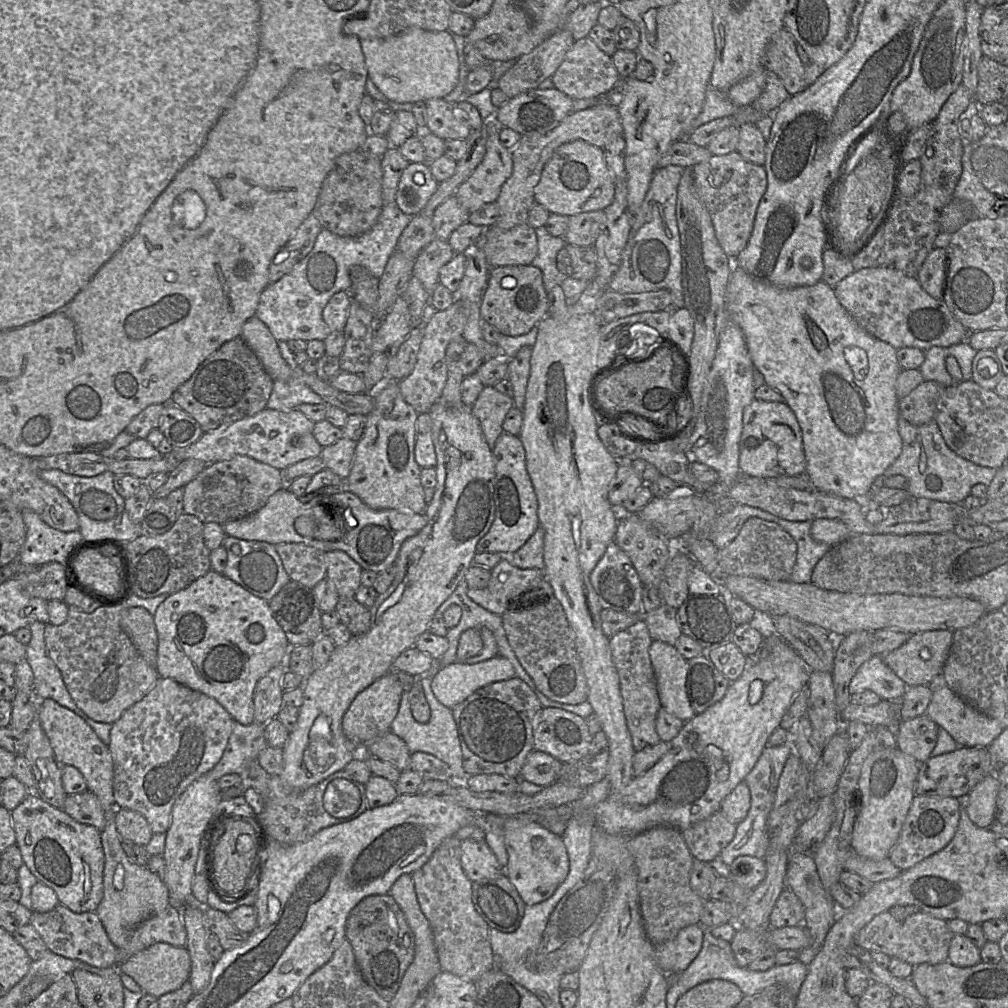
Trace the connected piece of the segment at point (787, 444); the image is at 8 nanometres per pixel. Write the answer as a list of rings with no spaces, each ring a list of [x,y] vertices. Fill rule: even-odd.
[[[754,398],[744,409],[739,442],[739,468],[743,476],[764,479],[805,475],[802,431],[794,412],[785,401],[767,402]]]

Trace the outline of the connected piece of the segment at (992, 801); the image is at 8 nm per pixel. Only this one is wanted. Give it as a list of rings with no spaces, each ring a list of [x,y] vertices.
[[[994,774],[979,782],[966,797],[966,810],[970,820],[979,828],[991,826],[995,811],[1000,783]]]

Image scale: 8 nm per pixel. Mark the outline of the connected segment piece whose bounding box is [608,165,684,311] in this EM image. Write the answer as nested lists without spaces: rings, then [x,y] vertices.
[[[669,165],[654,172],[642,204],[631,217],[631,227],[619,268],[608,284],[608,289],[618,293],[643,293],[666,289],[672,296],[670,311],[684,307],[681,247],[676,221],[678,185],[683,169]]]

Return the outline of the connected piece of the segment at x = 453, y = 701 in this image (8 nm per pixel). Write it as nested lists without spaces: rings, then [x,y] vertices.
[[[496,655],[476,664],[455,661],[441,668],[432,679],[431,688],[444,706],[452,709],[479,688],[515,676],[511,662]]]

